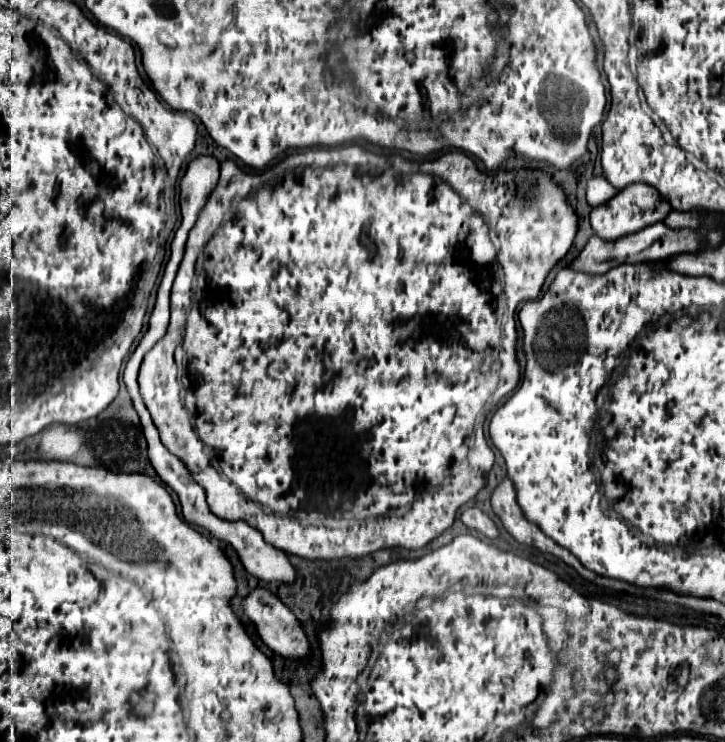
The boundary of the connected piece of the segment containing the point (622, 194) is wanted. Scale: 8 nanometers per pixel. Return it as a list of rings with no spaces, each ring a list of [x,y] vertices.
[[[628,185],[628,189],[618,191],[610,201],[606,201],[606,205],[598,205],[590,211],[590,225],[594,229],[594,235],[598,235],[600,239],[616,241],[624,235],[632,235],[648,225],[662,221],[668,211],[670,205],[662,201],[650,185]]]

